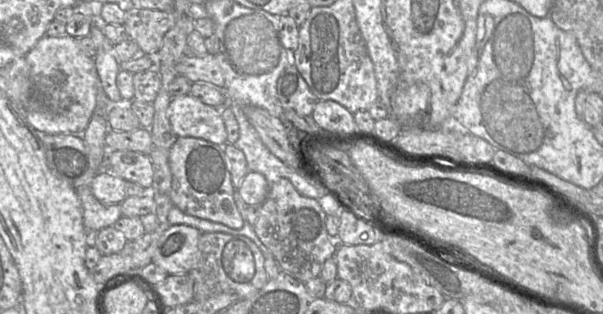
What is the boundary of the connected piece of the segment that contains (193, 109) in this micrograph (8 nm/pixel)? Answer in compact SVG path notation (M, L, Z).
M189 94L172 99L168 119L177 138L200 138L219 146L227 143L227 131L219 108L206 105Z

